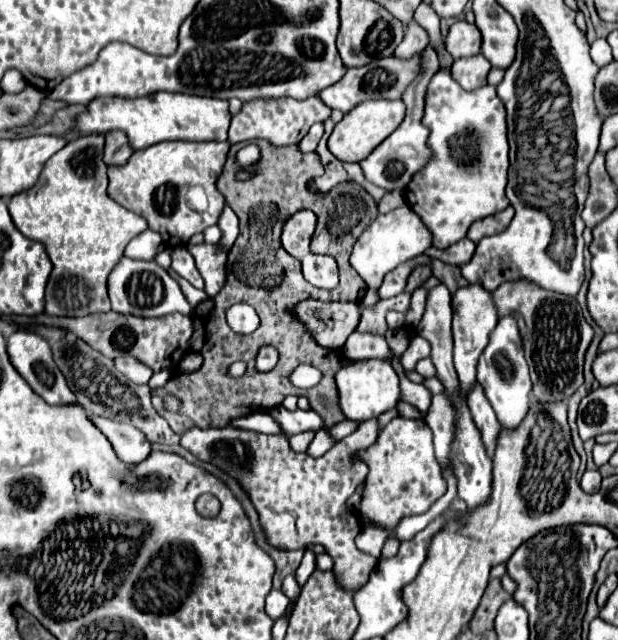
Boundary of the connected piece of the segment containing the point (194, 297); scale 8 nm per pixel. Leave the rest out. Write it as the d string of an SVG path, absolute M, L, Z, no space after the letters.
M171 267L167 270L168 274L180 284L180 288L182 288L182 292L184 292L184 296L186 296L186 300L188 300L188 304L192 304L192 308L196 308L202 300L206 300L208 296L206 296L206 292L204 290L196 290L196 288L192 288L186 280L182 280L182 277L179 276Z

